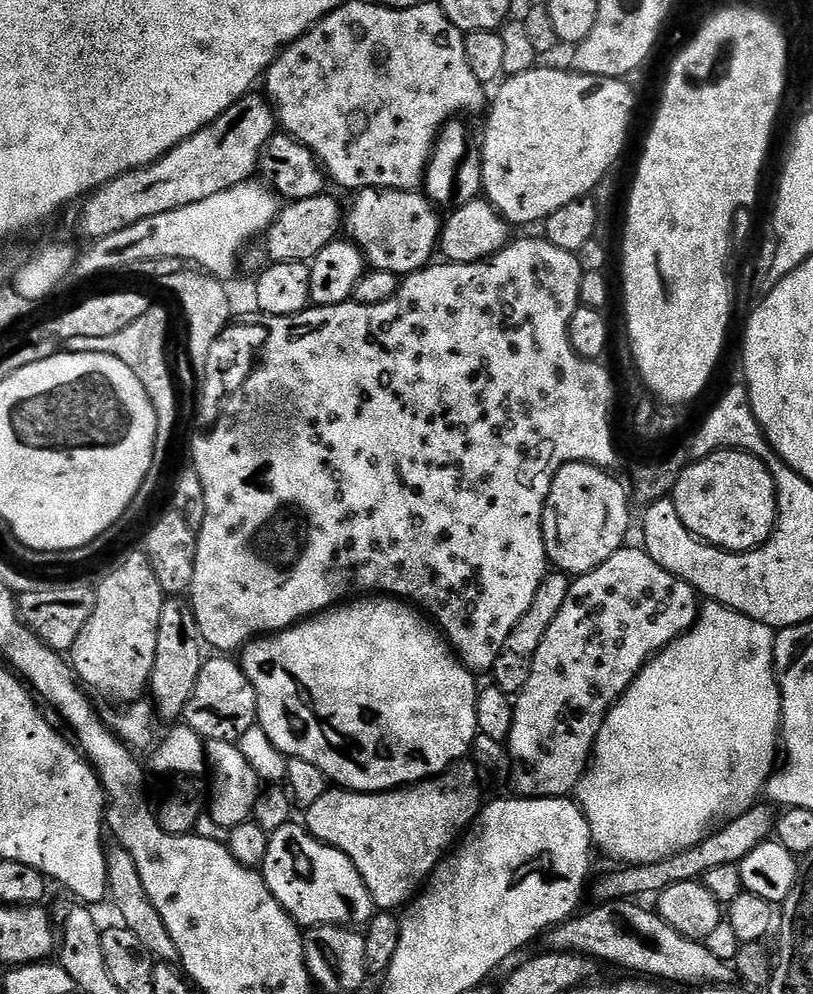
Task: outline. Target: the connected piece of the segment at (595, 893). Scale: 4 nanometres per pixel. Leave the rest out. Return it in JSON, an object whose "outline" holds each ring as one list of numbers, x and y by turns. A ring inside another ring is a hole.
{"outline":[[760,802,748,808,739,816,729,819,722,830,715,829,694,847,676,852,666,859,642,865,625,865,612,871,591,883,590,896,596,904,608,901,640,898,642,894,654,896,662,890,668,889,675,882,701,879,706,873,717,866,737,864,750,854,750,850,757,848,773,835,776,826,777,813,767,803],[765,804,765,805,764,805],[768,808,769,809,768,809],[718,830,718,831,717,831]]}

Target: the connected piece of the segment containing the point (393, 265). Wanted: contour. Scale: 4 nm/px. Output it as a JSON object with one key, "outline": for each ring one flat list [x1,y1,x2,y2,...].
{"outline":[[362,188,353,196,356,197,353,198,349,208,347,205,342,228,347,239,360,249,365,261,372,268,393,272,395,276,403,278,409,276,411,272,420,272,433,263,440,242,442,216,439,216,441,213,438,211,437,205,433,204,423,191,399,192,393,188]]}

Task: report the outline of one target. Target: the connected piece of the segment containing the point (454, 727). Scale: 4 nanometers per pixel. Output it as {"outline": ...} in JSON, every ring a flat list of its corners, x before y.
{"outline":[[356,598,329,608,326,612,309,616,307,620,302,620,283,632,261,635,244,645,239,653,238,663,246,678,250,678,254,694,258,694,258,726,266,730,270,742,274,742,274,746,278,746,285,757,311,762,313,766,318,766,318,770,322,770,322,774,333,785,349,788,351,792,391,792,394,788,419,784,421,780,429,780,451,768,453,764,461,763,473,751,477,735,477,677,460,663,447,639,413,605,399,598]]}

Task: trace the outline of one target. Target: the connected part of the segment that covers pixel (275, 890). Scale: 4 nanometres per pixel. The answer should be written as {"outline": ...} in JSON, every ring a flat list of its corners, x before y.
{"outline":[[299,823,287,824,269,835,262,875,270,894,274,894,274,898,278,898,278,902,292,915,293,920,305,929,317,928,323,924,364,926,374,915,372,899,358,870,354,870,354,862,350,862,342,850,334,850,329,844,315,840,308,833,307,827]]}

